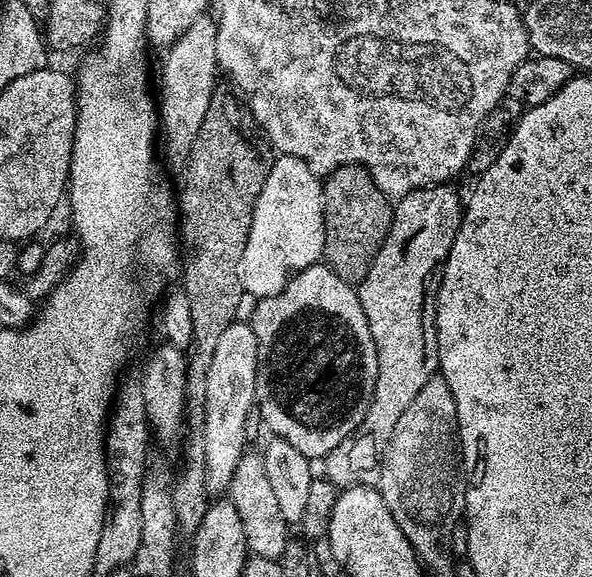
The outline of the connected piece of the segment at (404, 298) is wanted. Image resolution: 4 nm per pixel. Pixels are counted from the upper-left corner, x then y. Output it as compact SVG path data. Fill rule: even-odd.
M439 185L437 187L421 187L412 193L401 196L393 204L394 216L390 222L388 229L388 237L384 241L384 245L380 245L380 253L376 253L376 257L372 261L372 265L368 269L368 273L357 284L356 290L358 300L360 301L360 309L364 309L364 317L368 317L368 329L372 333L372 341L376 345L376 361L378 362L378 372L376 373L376 385L372 393L372 402L368 405L368 413L364 413L364 421L360 421L358 430L350 435L344 441L340 441L340 445L336 445L336 449L332 449L332 453L328 453L324 460L325 478L331 479L335 487L345 489L347 487L373 487L377 484L380 477L380 469L382 468L382 458L386 456L386 446L390 440L392 429L396 429L396 421L400 421L400 413L404 413L404 409L408 409L408 401L412 401L416 397L416 393L420 393L420 389L424 389L424 385L428 385L428 381L435 378L438 371L438 334L436 333L436 325L434 324L434 308L436 306L436 292L440 282L440 272L448 253L452 249L452 241L456 237L456 233L462 224L462 212L464 210L463 196L458 196L453 191L453 186Z

